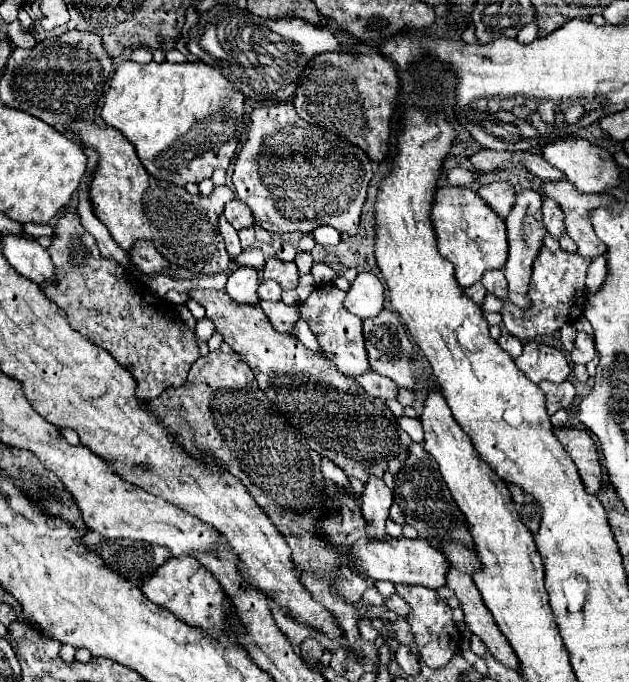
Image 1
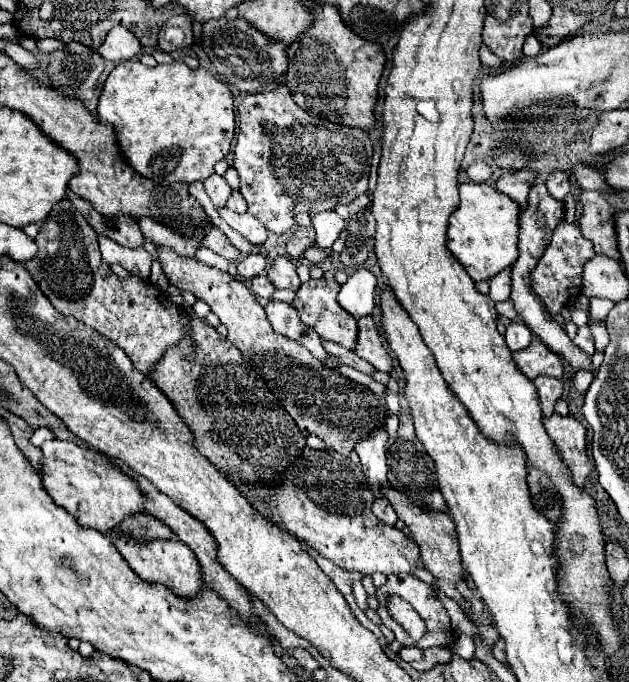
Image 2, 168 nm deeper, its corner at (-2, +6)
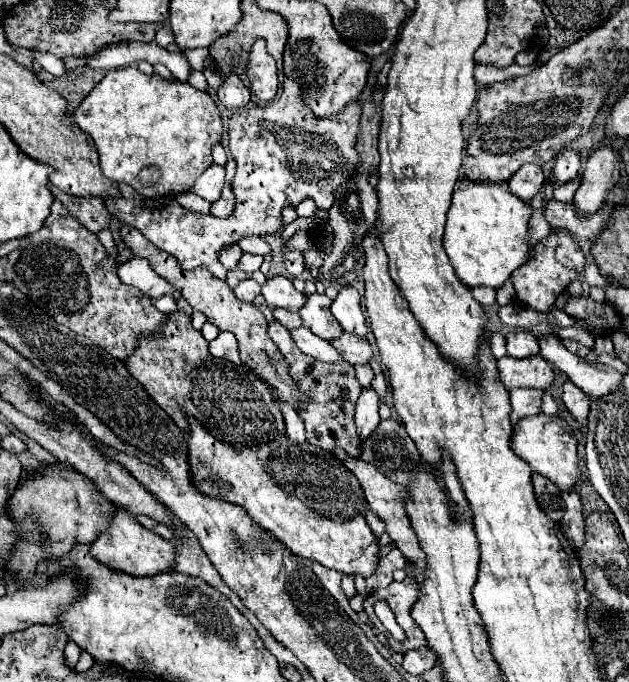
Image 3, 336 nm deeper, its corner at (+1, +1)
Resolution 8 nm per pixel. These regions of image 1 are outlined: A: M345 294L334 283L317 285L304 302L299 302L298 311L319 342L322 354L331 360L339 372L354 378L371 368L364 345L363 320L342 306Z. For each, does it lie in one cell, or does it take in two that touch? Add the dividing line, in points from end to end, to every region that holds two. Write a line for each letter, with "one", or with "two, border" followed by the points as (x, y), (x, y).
A: one

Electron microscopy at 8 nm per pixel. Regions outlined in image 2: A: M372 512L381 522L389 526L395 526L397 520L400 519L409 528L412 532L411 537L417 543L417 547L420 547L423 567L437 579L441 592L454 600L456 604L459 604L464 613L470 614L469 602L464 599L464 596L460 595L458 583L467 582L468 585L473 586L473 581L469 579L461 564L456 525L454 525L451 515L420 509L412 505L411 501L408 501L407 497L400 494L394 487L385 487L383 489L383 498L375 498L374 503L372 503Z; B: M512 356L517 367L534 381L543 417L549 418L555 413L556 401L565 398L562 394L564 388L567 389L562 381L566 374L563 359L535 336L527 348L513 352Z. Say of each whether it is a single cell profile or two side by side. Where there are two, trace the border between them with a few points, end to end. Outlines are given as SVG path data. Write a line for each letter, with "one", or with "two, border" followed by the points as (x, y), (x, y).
A: two, border (383, 497), (392, 506), (399, 518)
B: two, border (561, 379), (540, 374), (533, 380)

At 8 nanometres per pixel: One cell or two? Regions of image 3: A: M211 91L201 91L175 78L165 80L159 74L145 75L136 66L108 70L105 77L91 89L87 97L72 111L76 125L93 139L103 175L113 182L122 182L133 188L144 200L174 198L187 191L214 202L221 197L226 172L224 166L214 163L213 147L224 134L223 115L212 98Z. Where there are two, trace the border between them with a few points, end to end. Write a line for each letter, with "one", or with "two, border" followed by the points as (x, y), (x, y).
A: two, border (214, 163), (197, 179), (190, 189)

